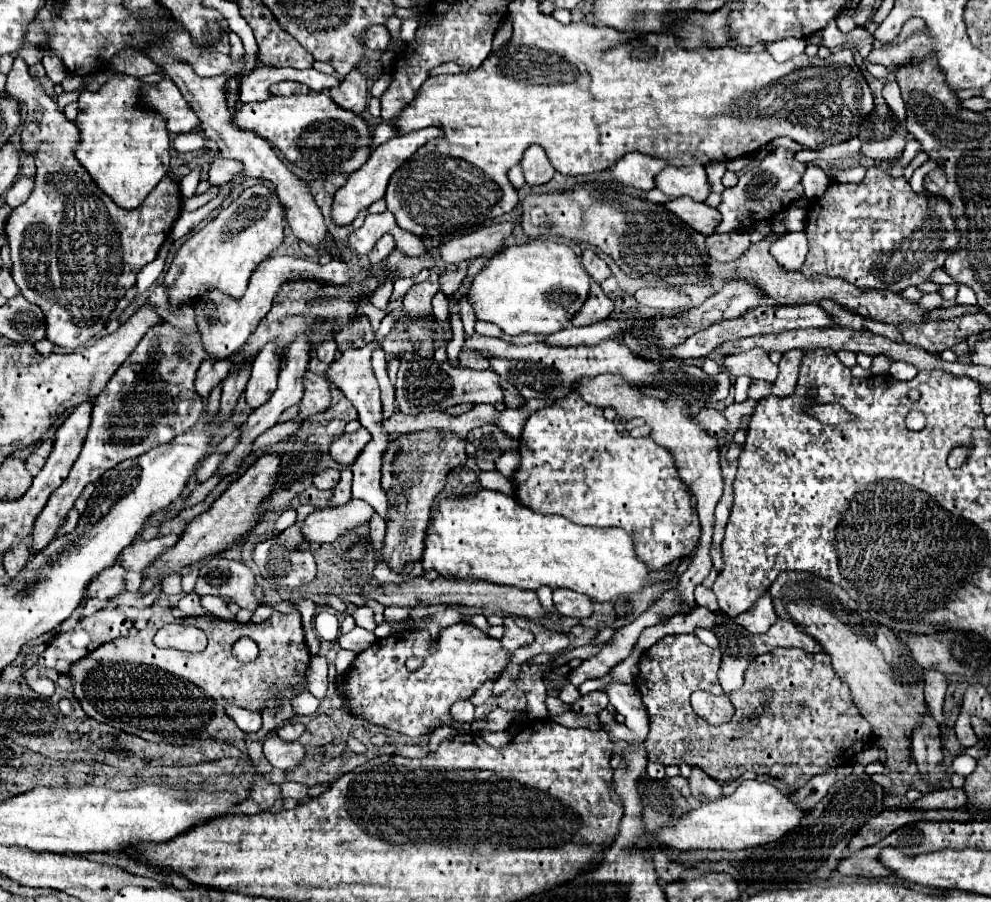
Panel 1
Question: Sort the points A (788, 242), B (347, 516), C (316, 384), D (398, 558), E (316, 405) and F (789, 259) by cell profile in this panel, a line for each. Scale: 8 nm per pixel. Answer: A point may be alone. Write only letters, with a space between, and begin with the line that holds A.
A F
B
C E
D

